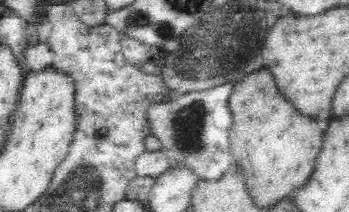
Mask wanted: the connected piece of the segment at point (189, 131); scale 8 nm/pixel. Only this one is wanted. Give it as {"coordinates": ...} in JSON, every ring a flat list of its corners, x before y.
{"coordinates":[[235,79,211,89,173,96,167,102,149,104,144,109,144,121,161,142,160,151,167,158,170,170,191,171,198,182,205,183,221,182,228,175,233,163,228,137,233,121,229,99,237,83]]}

